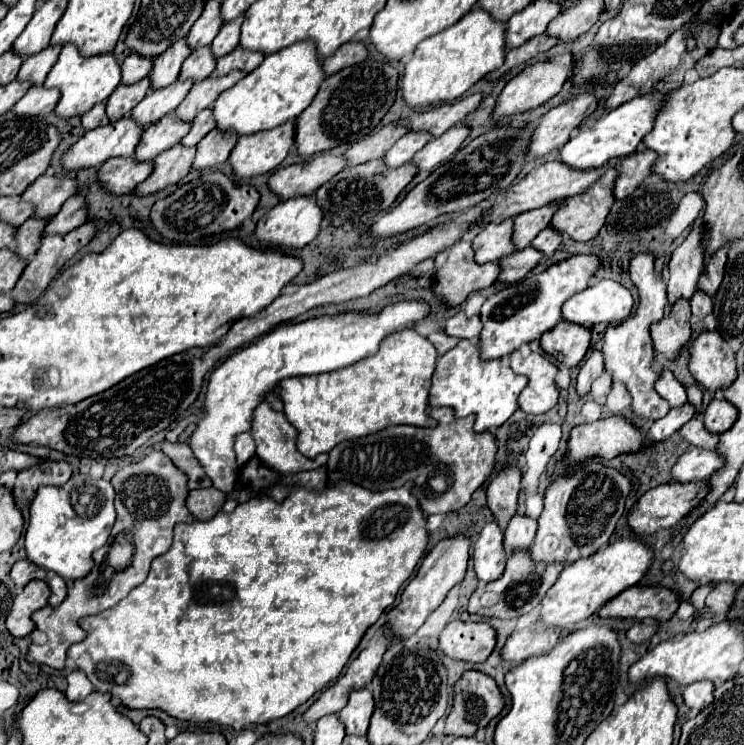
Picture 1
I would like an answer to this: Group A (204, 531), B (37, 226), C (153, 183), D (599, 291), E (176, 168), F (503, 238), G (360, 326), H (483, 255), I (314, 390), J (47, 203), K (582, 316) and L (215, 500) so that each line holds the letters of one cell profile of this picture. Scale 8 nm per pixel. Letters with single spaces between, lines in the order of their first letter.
A
B
C E
D K
F H
G
I
J
L

